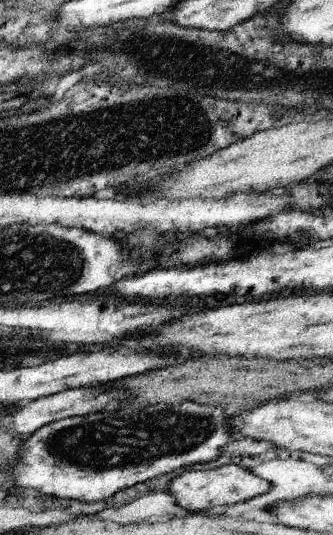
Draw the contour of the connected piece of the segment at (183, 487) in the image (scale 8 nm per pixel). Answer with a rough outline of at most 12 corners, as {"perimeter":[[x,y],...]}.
{"perimeter":[[239,464],[188,468],[169,484],[191,513],[234,506],[272,484]]}

